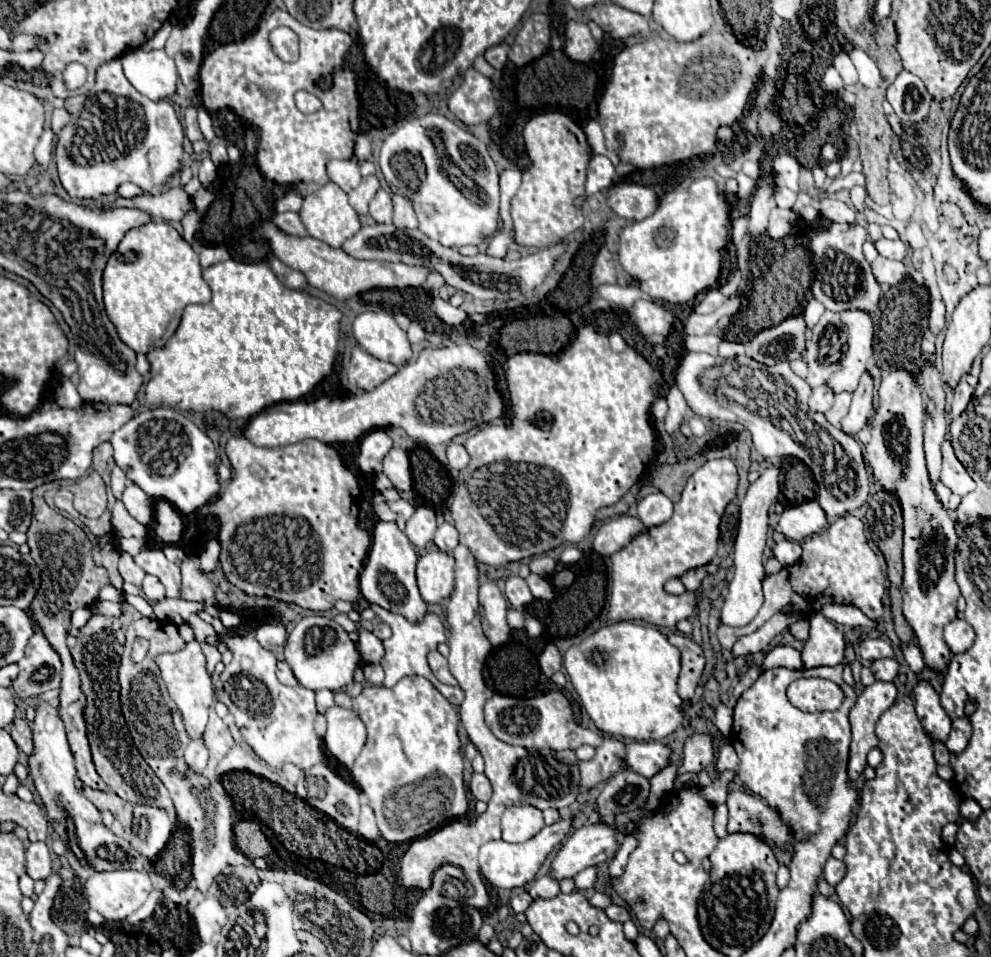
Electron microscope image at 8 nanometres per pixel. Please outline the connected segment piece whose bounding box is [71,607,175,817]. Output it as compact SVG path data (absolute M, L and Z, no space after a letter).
M125 607L121 617L93 617L87 621L85 627L79 629L77 645L71 649L75 667L81 675L81 689L87 695L85 707L85 721L87 721L87 735L89 745L93 751L93 763L97 773L107 783L111 791L115 791L121 799L133 805L153 805L165 809L171 817L175 817L175 807L169 797L169 791L159 781L159 777L151 771L151 767L143 761L133 739L125 727L125 719L121 715L119 705L119 683L117 683L117 665L123 653L123 639L125 631L135 621L139 613L133 607Z

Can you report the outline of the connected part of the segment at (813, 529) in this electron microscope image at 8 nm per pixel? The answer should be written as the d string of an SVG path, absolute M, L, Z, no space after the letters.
M807 501L783 511L779 519L779 531L791 541L803 541L805 537L819 533L827 525L825 511L817 501Z

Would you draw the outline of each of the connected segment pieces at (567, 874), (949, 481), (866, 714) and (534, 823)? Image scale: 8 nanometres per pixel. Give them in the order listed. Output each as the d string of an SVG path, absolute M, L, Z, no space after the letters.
M605 823L581 827L567 837L549 865L549 877L555 881L571 879L579 871L611 861L617 853L617 831Z
M945 439L941 445L943 451L943 471L941 471L941 483L949 487L955 495L963 497L975 489L975 481L969 477L967 469L959 463L959 459L953 453L951 441Z
M875 681L865 687L857 703L849 711L849 723L853 731L851 753L849 753L849 779L857 781L867 765L867 753L877 747L875 723L893 705L897 687L891 681Z
M513 805L501 817L503 839L509 843L521 843L537 835L545 827L543 813L531 805Z

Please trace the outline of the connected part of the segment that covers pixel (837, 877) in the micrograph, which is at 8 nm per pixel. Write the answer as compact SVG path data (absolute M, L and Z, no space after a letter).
M829 857L827 863L825 863L825 869L823 869L823 877L827 879L829 885L837 885L845 877L845 871L847 871L847 867L845 867L843 861Z

